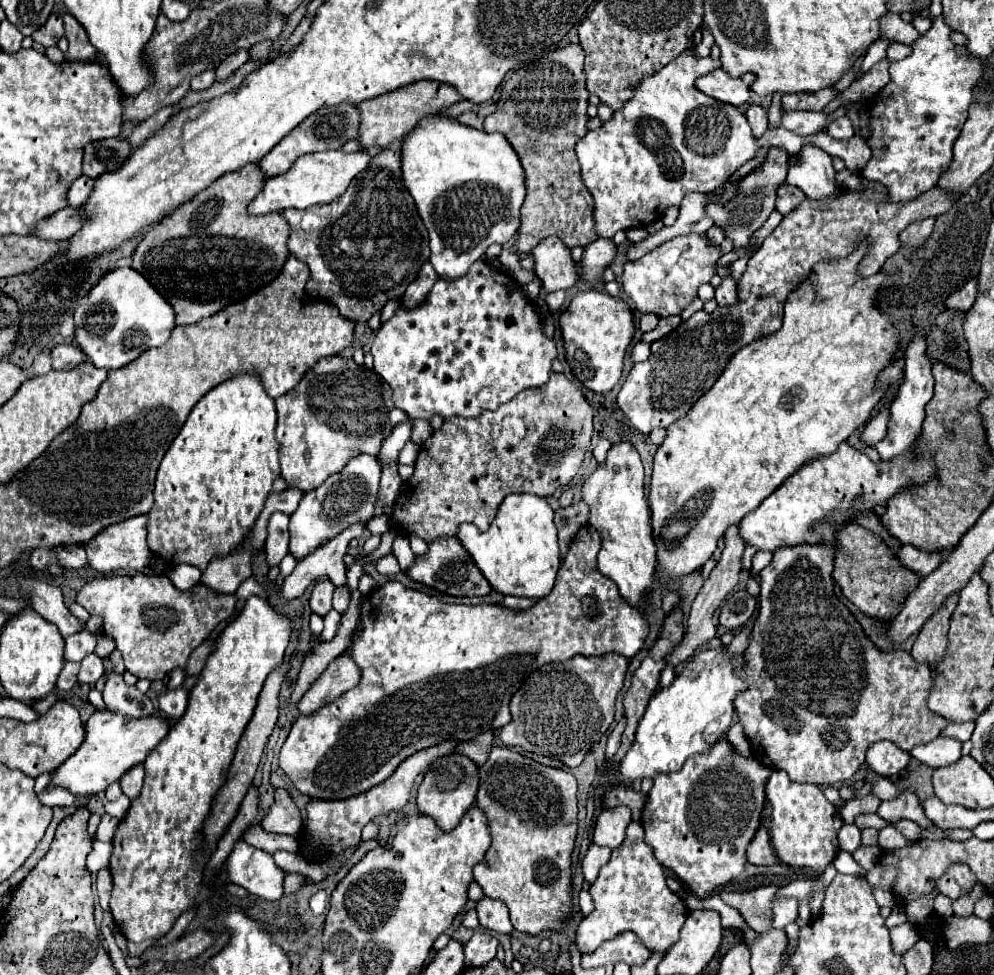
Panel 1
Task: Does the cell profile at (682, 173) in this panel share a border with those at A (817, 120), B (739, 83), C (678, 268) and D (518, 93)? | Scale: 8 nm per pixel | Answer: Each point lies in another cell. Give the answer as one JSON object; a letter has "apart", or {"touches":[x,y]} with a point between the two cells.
{"A":{"touches":[792,132]},"B":{"touches":[707,94]},"C":"apart","D":{"touches":[584,184]}}

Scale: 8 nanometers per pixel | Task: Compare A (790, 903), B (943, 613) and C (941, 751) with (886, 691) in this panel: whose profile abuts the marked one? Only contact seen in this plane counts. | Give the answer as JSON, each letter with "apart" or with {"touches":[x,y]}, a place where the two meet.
{"A":"apart","B":{"touches":[920,661]},"C":{"touches":[925,743]}}

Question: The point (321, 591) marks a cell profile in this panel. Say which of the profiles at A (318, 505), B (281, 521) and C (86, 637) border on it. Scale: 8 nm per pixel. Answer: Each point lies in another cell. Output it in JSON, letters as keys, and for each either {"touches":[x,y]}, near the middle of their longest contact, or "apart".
{"A":"apart","B":"apart","C":"apart"}

